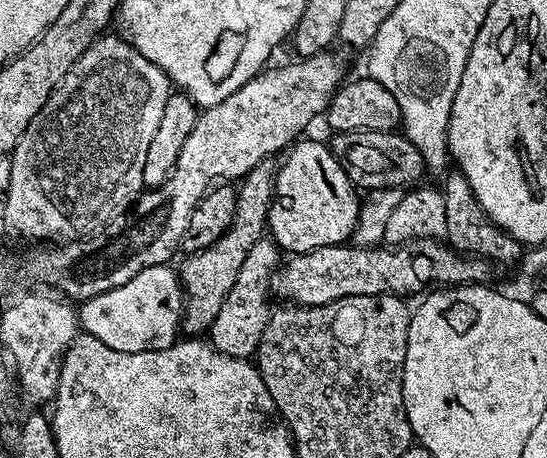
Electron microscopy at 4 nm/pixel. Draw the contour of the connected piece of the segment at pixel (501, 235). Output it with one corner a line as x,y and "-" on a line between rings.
451,172
441,183
441,191
445,198
445,215
447,233
445,241
452,249
458,250
464,256
472,258
486,258
492,264
500,262
503,266
511,266
520,261
525,253
523,243
517,241
511,234
507,234
502,227
495,225
484,212
477,196
473,196
473,188
464,180
463,175

